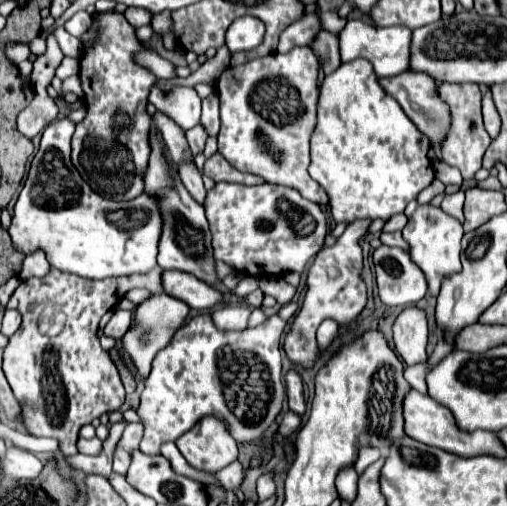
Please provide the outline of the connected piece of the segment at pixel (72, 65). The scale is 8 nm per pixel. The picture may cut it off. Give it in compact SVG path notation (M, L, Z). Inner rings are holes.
M64 57L56 69L56 77L60 77L60 79L66 79L76 73L78 73L78 63L76 63L76 59L70 59L70 57Z

